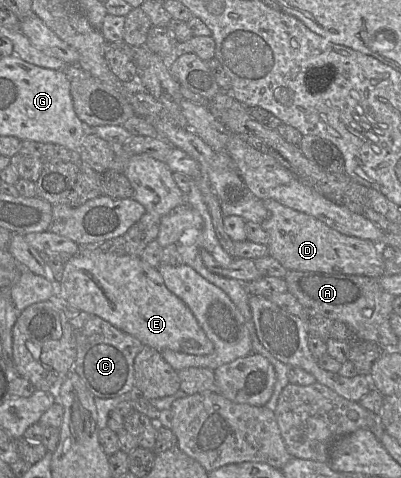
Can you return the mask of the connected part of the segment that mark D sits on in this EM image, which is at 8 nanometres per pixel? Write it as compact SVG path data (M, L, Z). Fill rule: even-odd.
M264 199L267 219L261 227L269 235L269 255L288 271L341 273L380 278L385 274L385 258L381 246L370 240L344 235L322 221L284 206L272 199Z

